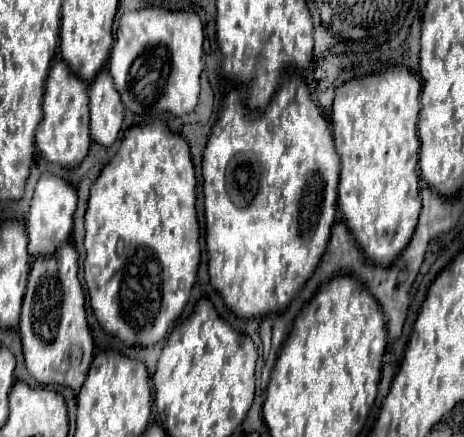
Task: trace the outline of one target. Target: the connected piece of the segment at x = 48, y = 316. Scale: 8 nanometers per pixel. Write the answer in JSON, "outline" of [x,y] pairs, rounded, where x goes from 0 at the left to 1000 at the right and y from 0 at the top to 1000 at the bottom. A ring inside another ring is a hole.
{"outline":[[[151,551],[125,570],[125,584],[73,597],[39,757],[56,844],[86,881],[134,881],[172,895],[198,826],[203,780],[185,739],[181,675],[168,643],[168,579]]]}

